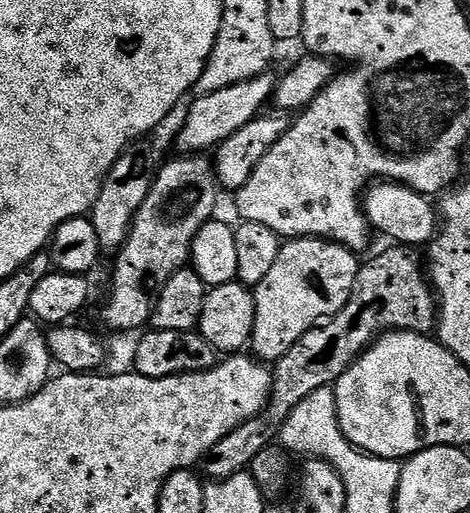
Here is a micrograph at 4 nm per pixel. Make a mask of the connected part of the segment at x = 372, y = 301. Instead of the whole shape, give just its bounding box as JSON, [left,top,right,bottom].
[197,247,437,482]

